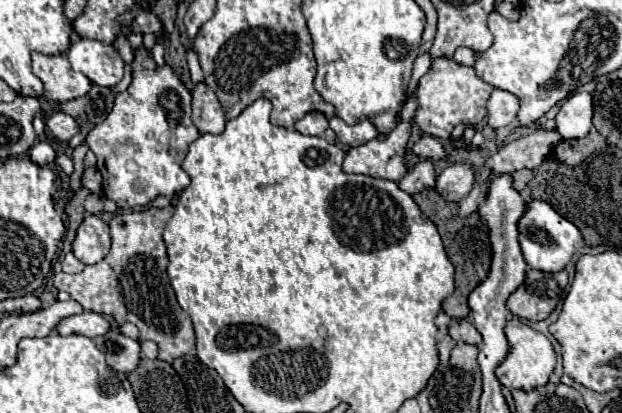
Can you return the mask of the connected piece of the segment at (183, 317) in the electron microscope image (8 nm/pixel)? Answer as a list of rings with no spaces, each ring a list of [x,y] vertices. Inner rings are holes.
[[[174,205],[158,209],[146,207],[142,211],[120,211],[110,219],[112,249],[96,265],[84,267],[82,273],[70,275],[58,271],[54,275],[54,287],[68,291],[86,311],[106,313],[116,319],[116,323],[130,321],[140,329],[138,341],[154,341],[160,349],[158,359],[174,361],[186,353],[194,351],[194,327],[190,315],[178,305],[174,289],[166,273],[168,255],[162,239],[164,227],[174,215]]]

